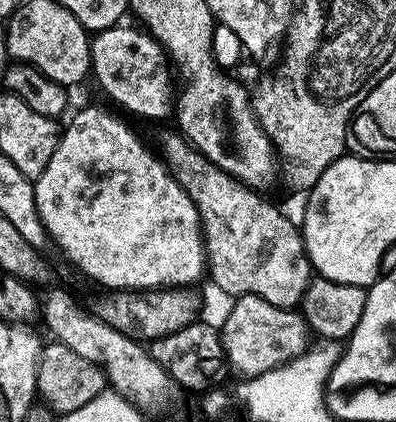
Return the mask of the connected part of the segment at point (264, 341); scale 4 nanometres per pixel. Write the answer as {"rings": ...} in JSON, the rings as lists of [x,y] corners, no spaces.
{"rings":[[[257,295],[237,297],[230,304],[231,310],[223,321],[221,336],[227,364],[234,372],[236,369],[240,373],[240,378],[260,377],[307,352],[309,330],[302,312],[265,303],[265,299]]]}

